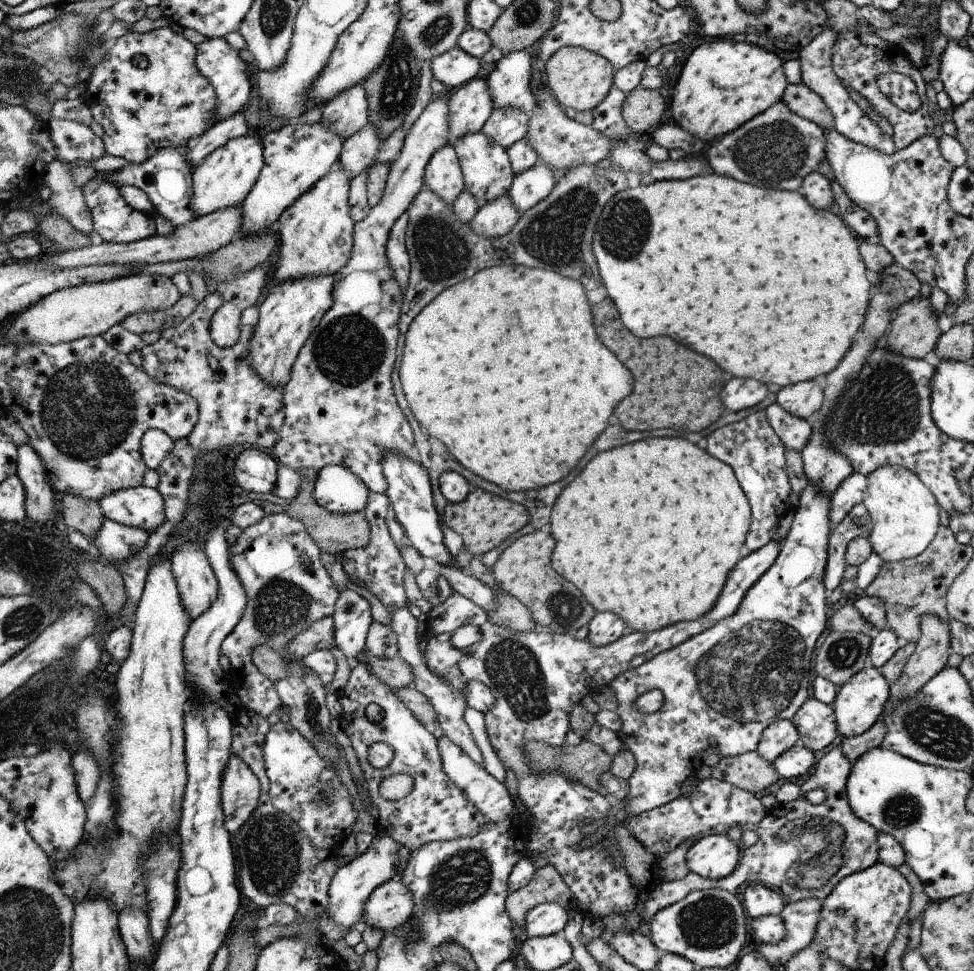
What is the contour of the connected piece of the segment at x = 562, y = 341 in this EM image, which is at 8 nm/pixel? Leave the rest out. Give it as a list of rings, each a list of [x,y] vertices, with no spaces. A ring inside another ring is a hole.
[[[495,266],[486,272],[477,272],[472,278],[453,284],[438,295],[438,300],[418,316],[418,324],[410,329],[410,340],[405,340],[404,354],[400,362],[399,378],[410,410],[416,420],[438,447],[454,457],[464,468],[496,483],[505,491],[536,491],[542,487],[558,483],[577,469],[586,451],[608,426],[612,412],[632,394],[634,378],[630,369],[618,360],[617,355],[598,340],[592,310],[586,300],[586,292],[580,282],[564,278],[548,270],[532,270],[524,266]]]

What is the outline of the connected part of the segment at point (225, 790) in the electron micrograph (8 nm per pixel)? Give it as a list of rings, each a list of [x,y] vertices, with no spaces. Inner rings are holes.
[[[236,753],[230,755],[221,786],[221,807],[226,815],[226,828],[236,835],[254,814],[260,798],[256,773]]]

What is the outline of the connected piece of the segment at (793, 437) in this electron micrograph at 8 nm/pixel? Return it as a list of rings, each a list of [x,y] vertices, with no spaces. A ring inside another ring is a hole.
[[[778,403],[769,406],[765,413],[774,432],[781,437],[782,444],[786,445],[786,449],[802,452],[813,433],[813,428],[806,419],[786,412]]]

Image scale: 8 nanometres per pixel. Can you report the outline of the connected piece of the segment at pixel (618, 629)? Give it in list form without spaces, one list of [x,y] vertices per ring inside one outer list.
[[[597,612],[589,622],[587,639],[595,647],[605,647],[616,642],[624,634],[626,623],[611,612]]]

